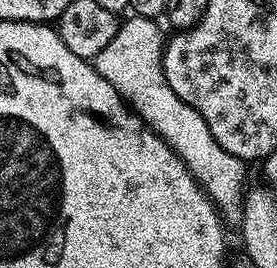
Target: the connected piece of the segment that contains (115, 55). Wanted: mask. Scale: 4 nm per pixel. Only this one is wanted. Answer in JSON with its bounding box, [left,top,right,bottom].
[93,16,248,228]

